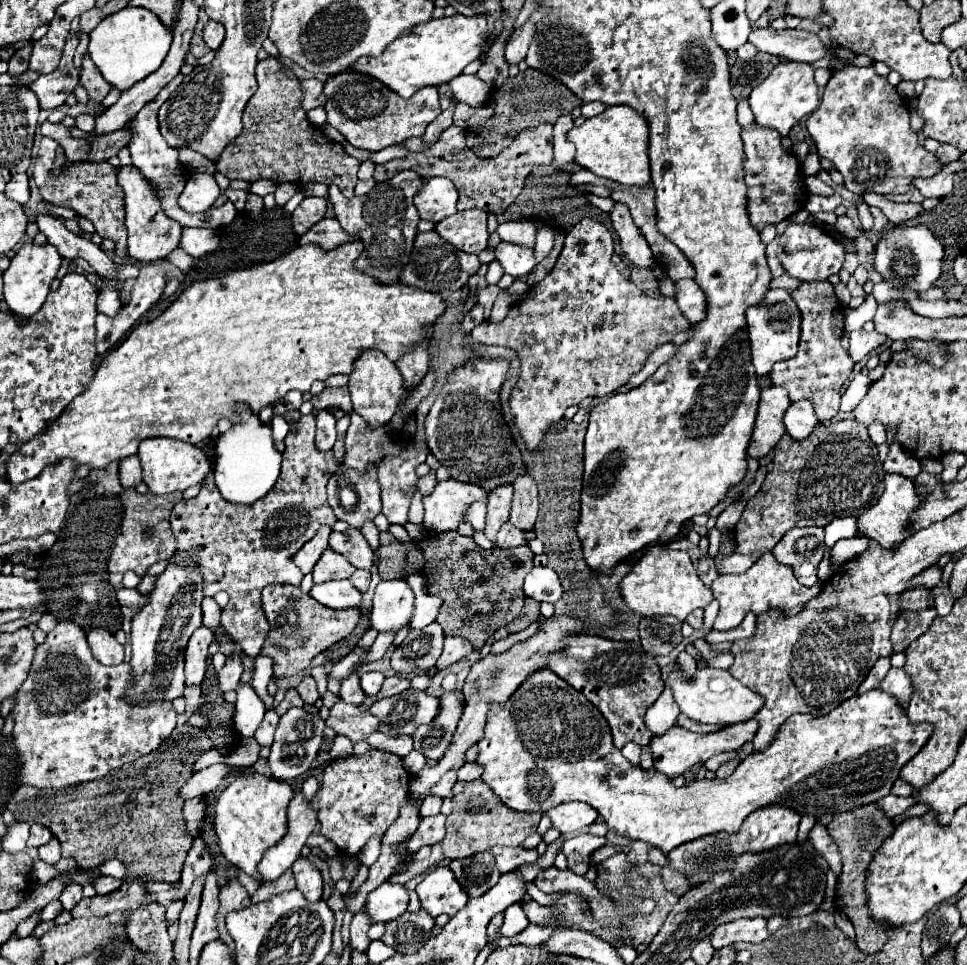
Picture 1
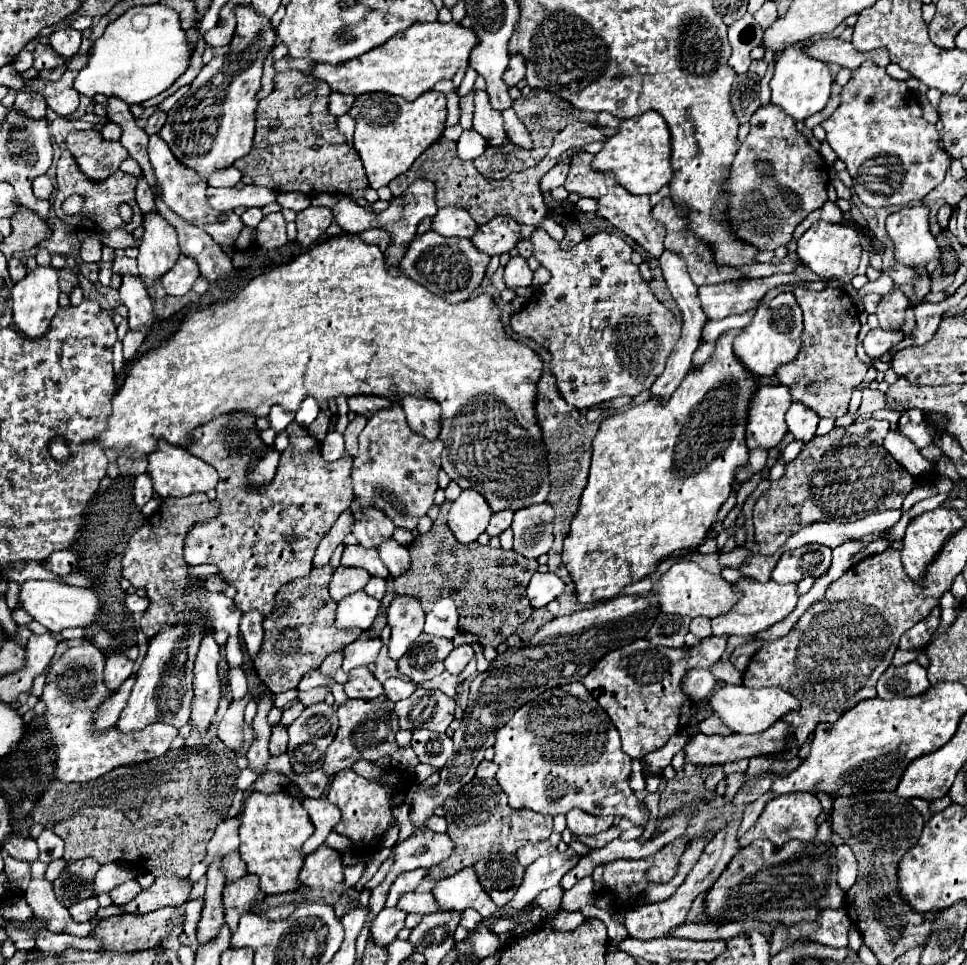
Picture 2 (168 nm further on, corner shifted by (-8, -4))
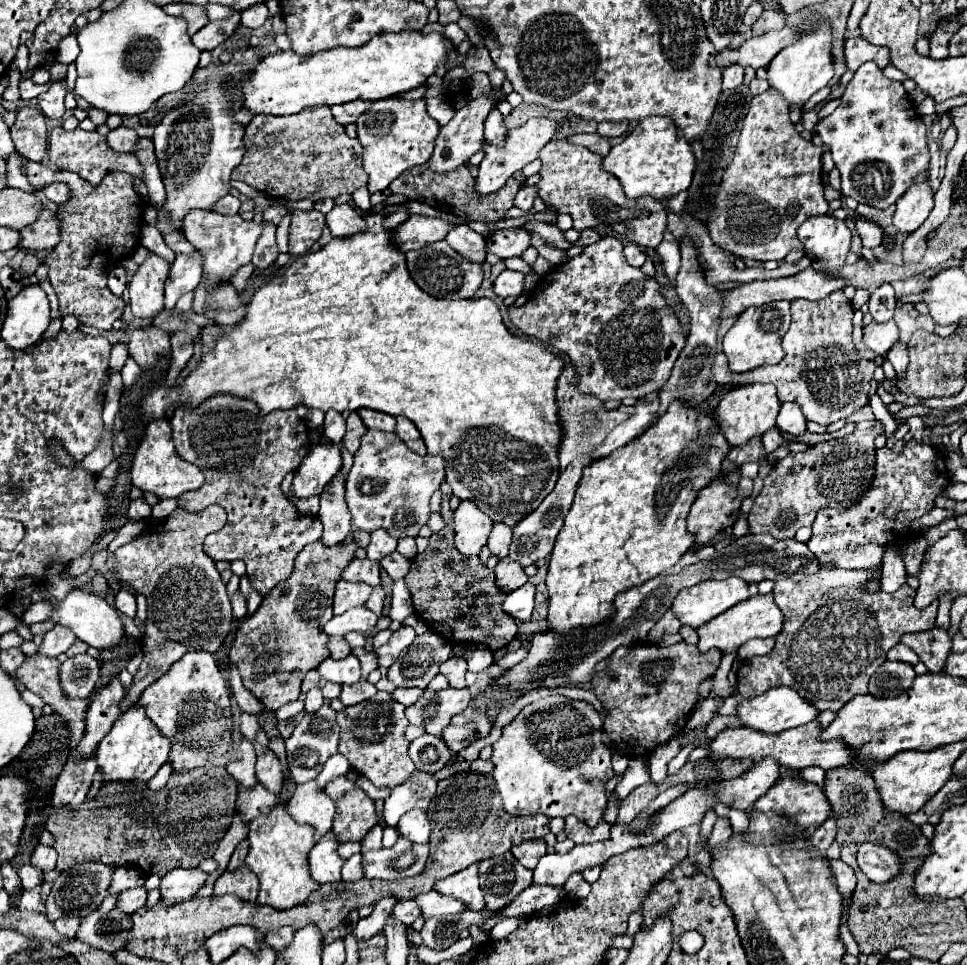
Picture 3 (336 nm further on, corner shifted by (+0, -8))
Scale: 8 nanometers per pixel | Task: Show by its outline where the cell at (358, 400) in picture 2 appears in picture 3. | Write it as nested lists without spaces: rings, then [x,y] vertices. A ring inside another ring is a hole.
[[[368,408],[358,410],[358,414],[368,428],[384,430],[384,432],[394,432],[394,428],[396,428],[396,418],[394,416],[388,416],[388,414],[376,412],[376,410],[368,410]]]

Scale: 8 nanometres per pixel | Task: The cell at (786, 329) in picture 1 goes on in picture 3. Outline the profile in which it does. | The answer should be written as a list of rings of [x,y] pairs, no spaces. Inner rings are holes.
[[[770,302],[768,306],[748,308],[736,324],[724,336],[724,354],[728,356],[732,372],[748,372],[762,364],[778,364],[784,358],[782,338],[790,326],[790,304],[788,302]]]

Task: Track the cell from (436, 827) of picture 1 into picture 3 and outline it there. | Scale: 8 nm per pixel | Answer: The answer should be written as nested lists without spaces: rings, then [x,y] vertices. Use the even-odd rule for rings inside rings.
[[[398,838],[392,848],[368,850],[362,854],[364,878],[402,880],[418,876],[428,860],[428,846],[414,844],[406,838]]]

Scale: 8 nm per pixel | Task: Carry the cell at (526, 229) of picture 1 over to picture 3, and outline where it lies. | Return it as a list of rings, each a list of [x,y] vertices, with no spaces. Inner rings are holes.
[[[606,236],[596,244],[586,246],[580,256],[556,266],[550,274],[546,274],[546,284],[532,294],[524,306],[510,304],[508,314],[512,324],[524,334],[536,336],[542,342],[550,340],[550,346],[566,352],[580,374],[578,388],[600,400],[622,400],[626,396],[642,398],[644,394],[660,390],[684,348],[686,338],[676,314],[670,310],[668,300],[660,292],[660,284],[646,276],[640,268],[632,268],[626,262],[622,242],[614,236]]]

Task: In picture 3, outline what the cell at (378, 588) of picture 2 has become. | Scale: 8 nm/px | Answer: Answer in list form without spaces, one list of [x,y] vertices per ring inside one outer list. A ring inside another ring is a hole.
[[[376,586],[374,592],[372,592],[372,596],[370,596],[370,600],[366,602],[366,608],[380,616],[380,614],[382,614],[382,608],[384,608],[384,598],[386,598],[384,588],[382,588],[382,586]]]

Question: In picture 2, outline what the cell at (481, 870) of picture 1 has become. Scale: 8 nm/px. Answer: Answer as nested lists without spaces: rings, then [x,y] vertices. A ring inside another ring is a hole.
[[[490,854],[474,864],[476,876],[484,892],[496,906],[504,906],[522,882],[524,868],[516,862],[514,854]]]

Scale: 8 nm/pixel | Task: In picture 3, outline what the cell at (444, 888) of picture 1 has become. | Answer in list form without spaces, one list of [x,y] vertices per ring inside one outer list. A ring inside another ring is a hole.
[[[472,864],[456,874],[452,878],[444,878],[434,884],[434,888],[440,894],[464,900],[470,910],[484,910],[484,896],[478,884],[478,864]]]

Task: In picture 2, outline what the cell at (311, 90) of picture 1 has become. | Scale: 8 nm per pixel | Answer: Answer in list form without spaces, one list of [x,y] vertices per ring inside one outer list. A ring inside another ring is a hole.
[[[330,92],[328,96],[328,112],[332,116],[342,116],[348,112],[348,108],[352,106],[354,102],[354,96],[352,94],[336,94],[336,92]]]

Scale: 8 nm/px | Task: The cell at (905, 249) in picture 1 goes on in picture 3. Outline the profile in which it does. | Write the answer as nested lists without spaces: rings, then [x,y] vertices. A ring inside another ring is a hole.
[[[928,172],[918,174],[912,180],[912,188],[900,196],[900,202],[896,202],[896,214],[894,214],[894,226],[904,232],[914,232],[932,212],[934,208],[934,190],[928,180]]]

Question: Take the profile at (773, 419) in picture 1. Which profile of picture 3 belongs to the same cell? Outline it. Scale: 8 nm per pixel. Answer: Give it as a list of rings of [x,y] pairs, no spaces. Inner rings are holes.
[[[746,384],[728,390],[724,394],[720,404],[716,406],[716,422],[720,422],[720,430],[724,430],[724,438],[728,438],[730,446],[744,446],[752,436],[764,434],[766,430],[776,426],[778,410],[780,410],[780,400],[776,396],[776,386]]]

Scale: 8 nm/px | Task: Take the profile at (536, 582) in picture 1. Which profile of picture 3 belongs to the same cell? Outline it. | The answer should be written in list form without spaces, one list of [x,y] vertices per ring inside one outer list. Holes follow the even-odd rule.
[[[524,584],[522,588],[518,588],[506,596],[502,610],[508,616],[512,616],[516,620],[516,624],[526,622],[534,610],[534,594],[536,594],[536,586]]]

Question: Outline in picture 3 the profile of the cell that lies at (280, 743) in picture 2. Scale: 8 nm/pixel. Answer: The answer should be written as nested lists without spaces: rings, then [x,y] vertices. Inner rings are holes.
[[[254,744],[256,754],[258,754],[258,762],[256,762],[256,776],[258,782],[272,794],[278,794],[282,784],[284,784],[284,768],[280,764],[280,758],[268,750],[262,748],[260,744]]]

